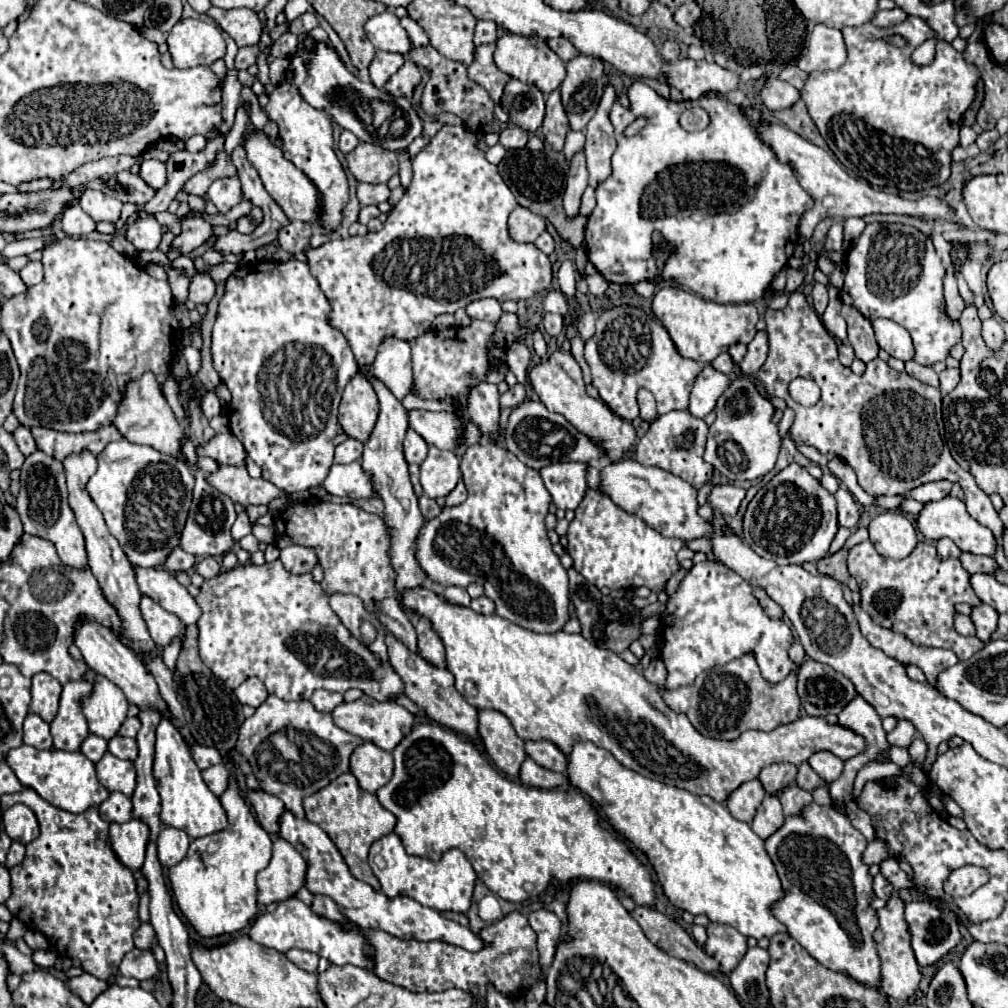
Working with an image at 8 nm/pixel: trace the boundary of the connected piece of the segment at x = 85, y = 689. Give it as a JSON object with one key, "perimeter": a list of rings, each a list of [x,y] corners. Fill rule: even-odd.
{"perimeter":[[[85,680],[81,682],[69,682],[63,686],[59,712],[51,722],[51,736],[53,744],[59,750],[79,750],[81,742],[89,734],[87,726],[83,726],[81,716],[81,696],[89,694],[89,684]]]}

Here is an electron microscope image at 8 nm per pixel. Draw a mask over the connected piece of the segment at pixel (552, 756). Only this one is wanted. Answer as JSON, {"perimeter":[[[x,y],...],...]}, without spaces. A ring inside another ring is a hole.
{"perimeter":[[[549,740],[525,742],[525,752],[543,768],[553,772],[565,772],[565,754]]]}

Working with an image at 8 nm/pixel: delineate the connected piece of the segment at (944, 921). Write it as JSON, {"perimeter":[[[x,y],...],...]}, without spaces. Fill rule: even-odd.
{"perimeter":[[[909,902],[905,906],[905,920],[909,922],[911,944],[919,966],[935,964],[961,940],[957,916],[927,902]]]}

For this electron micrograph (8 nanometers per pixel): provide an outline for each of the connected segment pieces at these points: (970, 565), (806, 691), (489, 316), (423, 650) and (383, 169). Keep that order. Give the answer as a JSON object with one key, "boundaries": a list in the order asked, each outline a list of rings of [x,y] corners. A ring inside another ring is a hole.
{"boundaries":[[[[963,552],[961,554],[961,564],[963,568],[969,572],[969,574],[975,574],[975,572],[997,572],[997,562],[993,556],[977,556],[977,554],[969,554],[969,552]]],[[[811,658],[797,670],[797,692],[803,710],[809,716],[821,718],[827,714],[839,714],[841,708],[845,708],[845,704],[857,696],[849,678]]],[[[481,298],[481,300],[475,300],[467,306],[467,314],[473,320],[497,322],[499,316],[501,316],[501,304],[493,298]]],[[[419,618],[415,622],[415,630],[417,630],[417,652],[419,652],[419,656],[437,668],[443,668],[445,666],[445,648],[441,644],[441,638],[433,632],[429,620]]],[[[359,142],[359,146],[347,154],[347,166],[359,182],[369,184],[387,182],[399,170],[395,152],[367,142]]]]}

